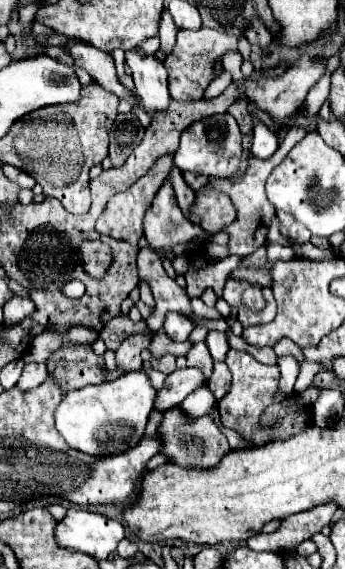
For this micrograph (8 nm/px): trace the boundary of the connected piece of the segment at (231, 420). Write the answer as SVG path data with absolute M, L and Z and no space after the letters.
M230 349L226 357L226 365L232 371L232 389L218 401L218 413L220 421L224 427L234 429L240 437L246 439L246 443L252 443L254 447L262 447L266 443L278 441L278 439L288 439L292 435L298 435L306 431L312 425L312 409L310 407L300 407L300 409L290 409L288 415L278 417L270 427L262 427L260 419L266 409L270 409L276 403L276 393L278 393L278 381L280 381L280 371L276 365L262 365L254 357L250 357L244 351Z

